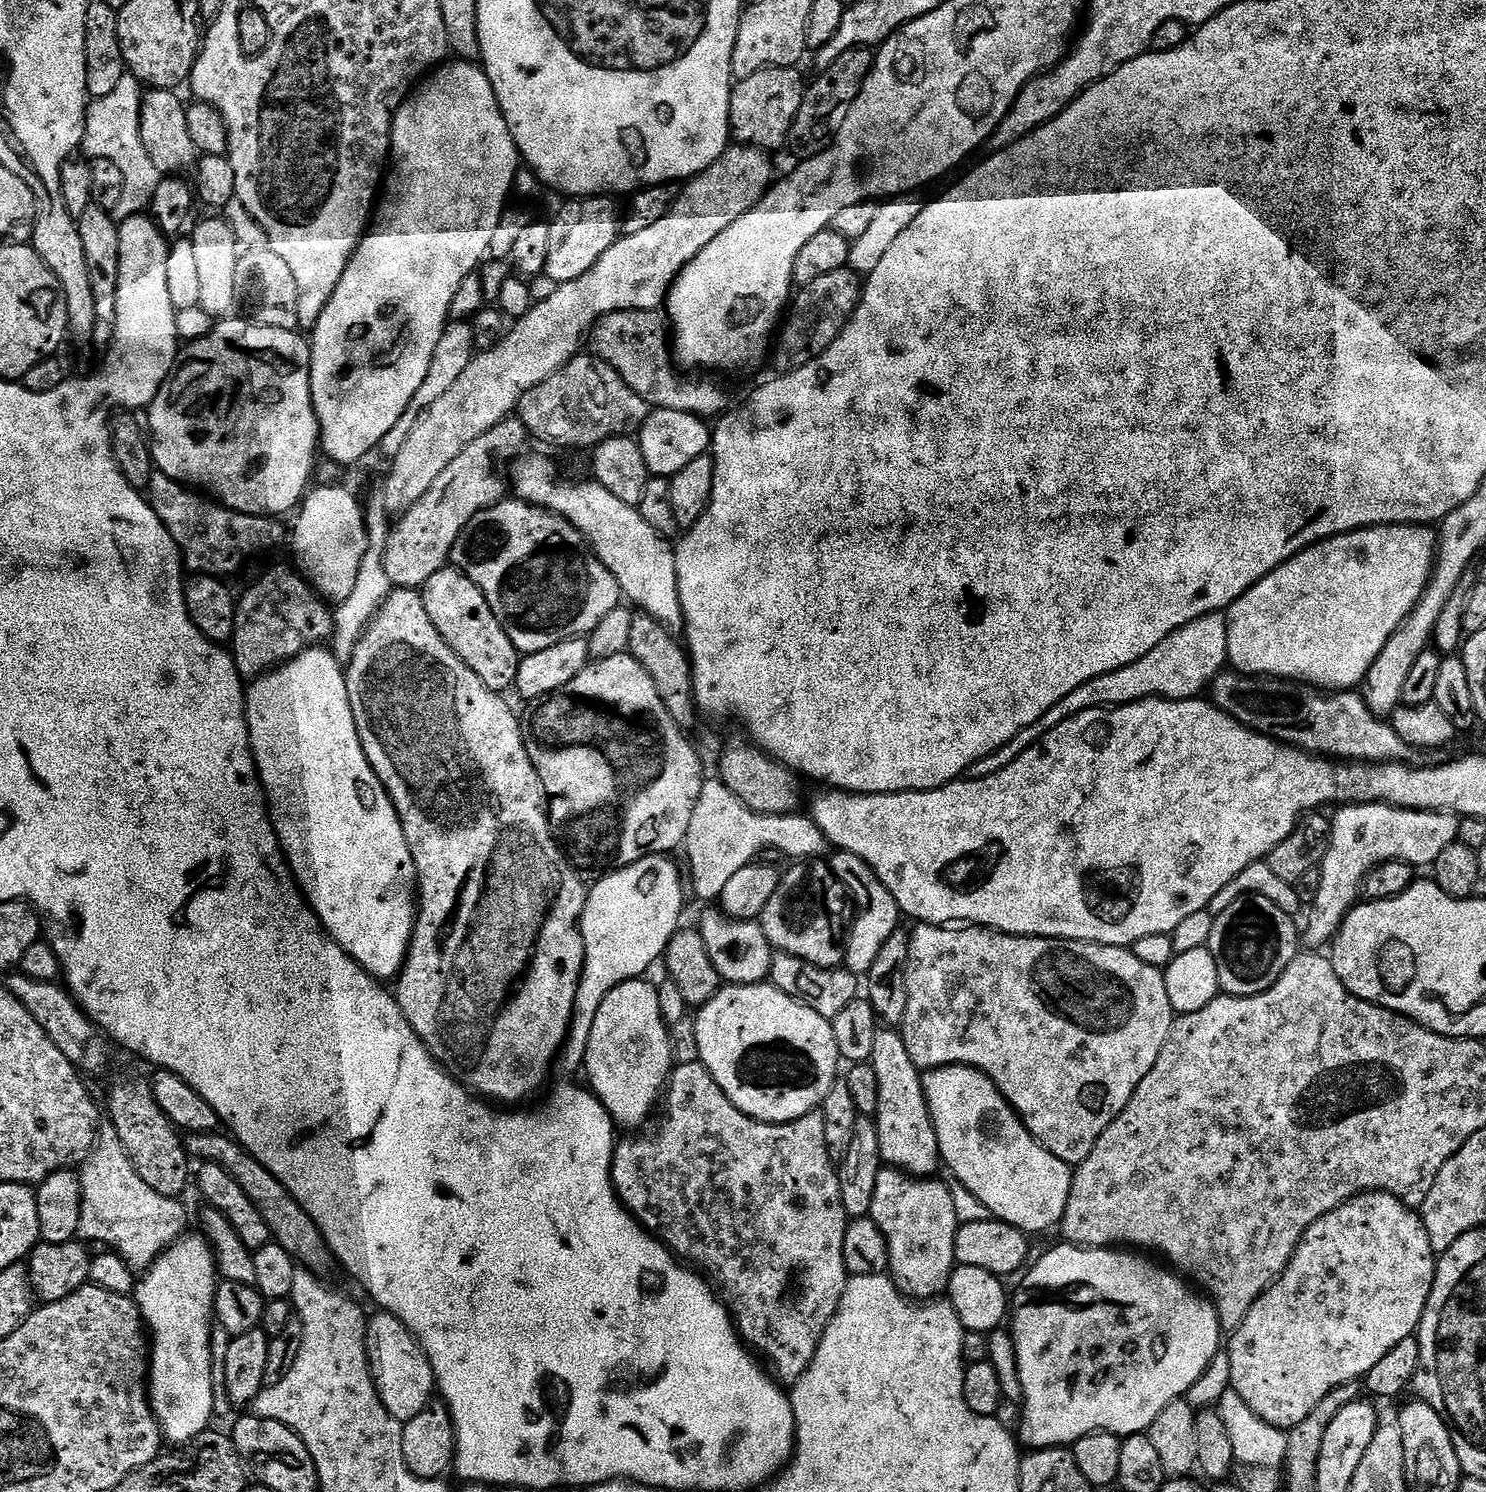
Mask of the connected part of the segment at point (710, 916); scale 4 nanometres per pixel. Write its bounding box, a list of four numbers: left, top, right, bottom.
[698,907,774,985]

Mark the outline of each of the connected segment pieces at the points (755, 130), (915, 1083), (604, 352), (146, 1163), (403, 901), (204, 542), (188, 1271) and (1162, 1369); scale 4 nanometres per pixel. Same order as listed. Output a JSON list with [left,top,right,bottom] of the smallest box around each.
[[730,67,806,150],[870,1026,942,1177],[590,310,730,418],[107,1076,190,1198],[246,646,418,982],[146,470,286,578],[134,1234,218,1446],[1010,1242,1222,1449]]

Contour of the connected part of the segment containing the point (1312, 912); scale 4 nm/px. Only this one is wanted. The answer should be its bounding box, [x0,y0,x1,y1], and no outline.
[1302,804,1460,950]

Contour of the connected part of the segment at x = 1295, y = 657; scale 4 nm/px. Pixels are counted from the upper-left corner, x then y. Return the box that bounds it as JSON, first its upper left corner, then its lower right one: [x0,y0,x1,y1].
[1227,524,1438,690]

